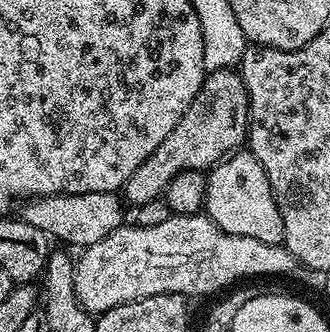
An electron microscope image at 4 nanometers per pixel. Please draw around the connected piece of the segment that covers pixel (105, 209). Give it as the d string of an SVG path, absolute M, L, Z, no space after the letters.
M116 192L77 193L76 195L40 195L22 204L21 218L29 225L37 225L52 240L60 239L68 248L82 249L105 241L109 233L124 226L125 203Z

